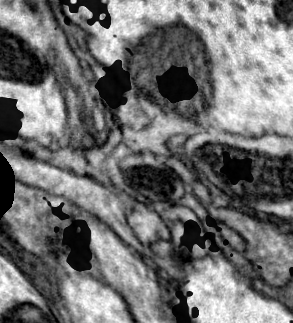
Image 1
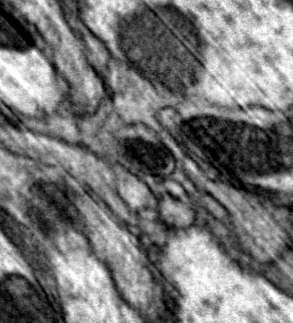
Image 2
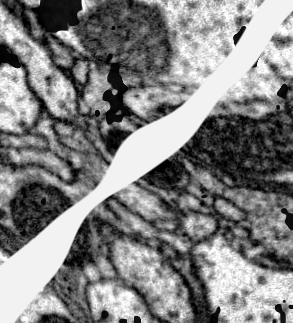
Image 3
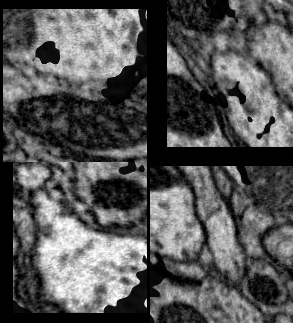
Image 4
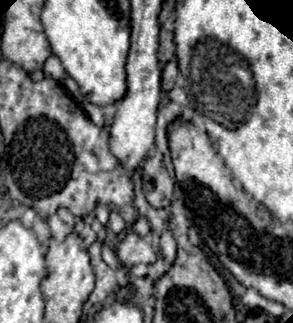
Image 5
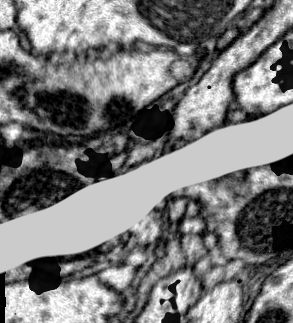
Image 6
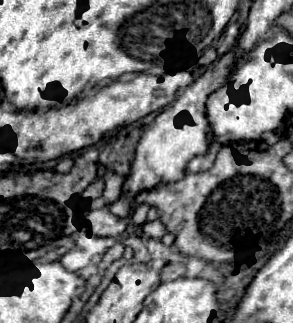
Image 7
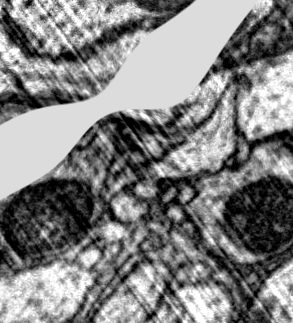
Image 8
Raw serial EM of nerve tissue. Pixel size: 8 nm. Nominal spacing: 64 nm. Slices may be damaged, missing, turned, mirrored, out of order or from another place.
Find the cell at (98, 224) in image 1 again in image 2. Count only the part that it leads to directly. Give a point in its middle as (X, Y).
(111, 243)

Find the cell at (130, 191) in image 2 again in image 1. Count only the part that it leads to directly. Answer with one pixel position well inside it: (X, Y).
(148, 227)

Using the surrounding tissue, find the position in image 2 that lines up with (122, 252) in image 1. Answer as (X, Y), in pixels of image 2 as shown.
(110, 221)

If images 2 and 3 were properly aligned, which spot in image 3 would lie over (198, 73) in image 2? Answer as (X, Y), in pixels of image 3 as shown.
(172, 63)

